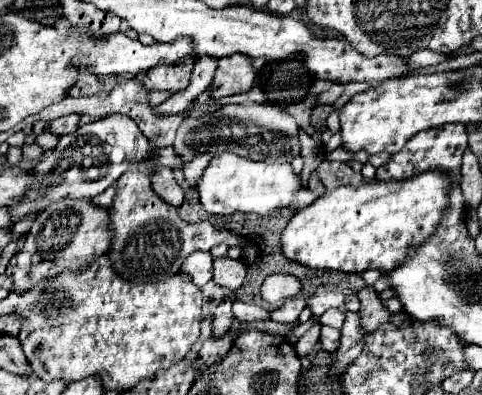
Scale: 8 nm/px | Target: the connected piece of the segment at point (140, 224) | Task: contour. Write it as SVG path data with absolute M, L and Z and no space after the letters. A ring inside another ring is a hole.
M147 156L143 162L133 164L117 182L117 196L109 208L113 244L111 262L115 270L131 282L159 282L179 272L183 260L195 250L211 250L217 244L243 246L243 236L229 230L215 228L211 222L189 224L181 220L175 206L157 196L151 184L151 176L157 166L155 156Z

